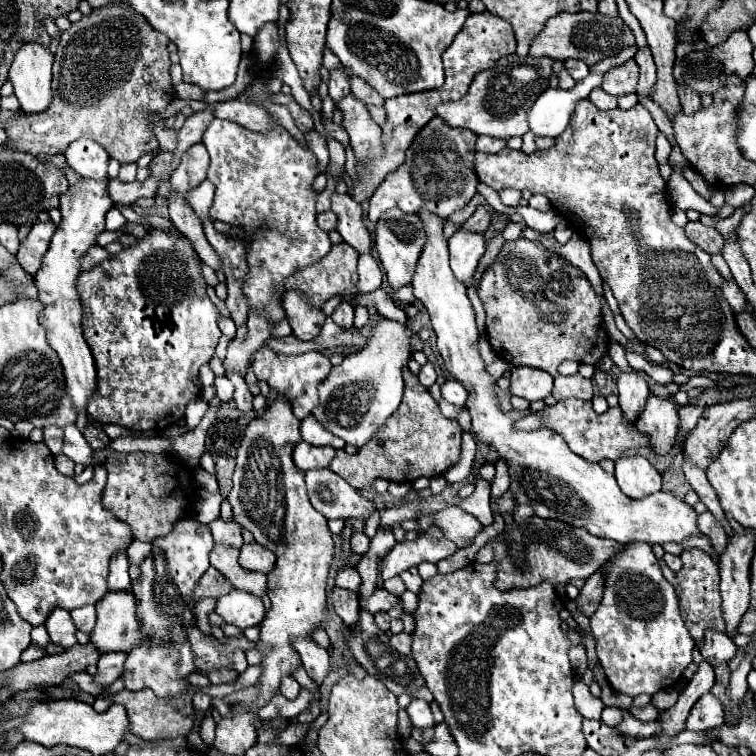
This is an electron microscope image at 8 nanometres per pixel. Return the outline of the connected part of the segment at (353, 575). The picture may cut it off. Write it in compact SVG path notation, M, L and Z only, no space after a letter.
M345 566L345 568L341 568L341 570L337 572L337 576L335 576L335 586L357 592L359 586L361 586L361 576L359 576L359 572L357 572L355 568Z

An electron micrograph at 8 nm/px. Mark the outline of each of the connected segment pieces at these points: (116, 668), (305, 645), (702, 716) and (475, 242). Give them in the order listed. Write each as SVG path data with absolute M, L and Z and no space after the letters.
M107 652L107 654L101 654L101 658L97 662L95 682L99 682L99 684L113 684L123 674L125 658L127 658L125 652Z
M291 638L295 652L301 656L303 668L307 674L321 684L323 678L329 674L329 654L325 648L319 648L311 638Z
M713 694L701 696L701 700L695 702L687 718L687 730L693 730L693 732L711 730L721 724L723 724L723 706Z
M459 228L449 238L449 252L451 252L453 274L461 282L467 282L473 276L477 262L485 252L485 236Z

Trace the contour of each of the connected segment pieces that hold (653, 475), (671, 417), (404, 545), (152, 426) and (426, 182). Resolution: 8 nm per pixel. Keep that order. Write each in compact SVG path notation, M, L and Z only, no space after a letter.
M643 456L621 458L615 462L615 478L629 498L645 498L661 490L661 474Z
M649 396L635 426L651 440L651 448L655 448L659 456L665 456L671 450L671 444L675 444L677 422L679 416L675 404L661 396Z
M421 534L415 542L401 542L391 548L387 556L383 556L381 564L381 576L383 580L389 580L403 570L409 570L411 566L417 566L421 562L439 562L443 558L449 558L457 552L457 546L451 540L435 540L431 536Z
M153 230L149 232L147 238L137 240L135 246L127 246L123 248L123 252L115 254L113 258L101 262L99 266L95 266L91 272L81 272L79 280L77 280L77 290L81 296L81 304L83 304L83 332L85 332L85 340L93 352L95 364L97 364L97 390L93 392L93 398L87 402L87 412L97 420L97 422L109 422L109 424L117 424L125 426L129 430L163 430L167 426L171 426L169 422L179 422L185 416L185 406L191 400L199 400L201 398L201 382L199 382L199 368L201 364L207 364L211 360L211 356L215 354L215 346L217 340L221 336L219 326L217 326L217 318L219 312L215 308L215 304L209 300L209 296L205 294L205 280L201 276L201 268L199 268L199 256L195 254L193 246L189 240L185 240L183 236L177 234L169 234L163 230Z
M439 116L427 122L409 146L405 162L391 172L369 198L369 220L375 224L385 210L397 206L407 214L425 208L441 218L461 210L476 194L479 183L473 163L477 137L470 130L447 126Z

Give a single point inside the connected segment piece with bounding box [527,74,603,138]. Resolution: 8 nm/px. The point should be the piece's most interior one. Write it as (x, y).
(549, 116)

